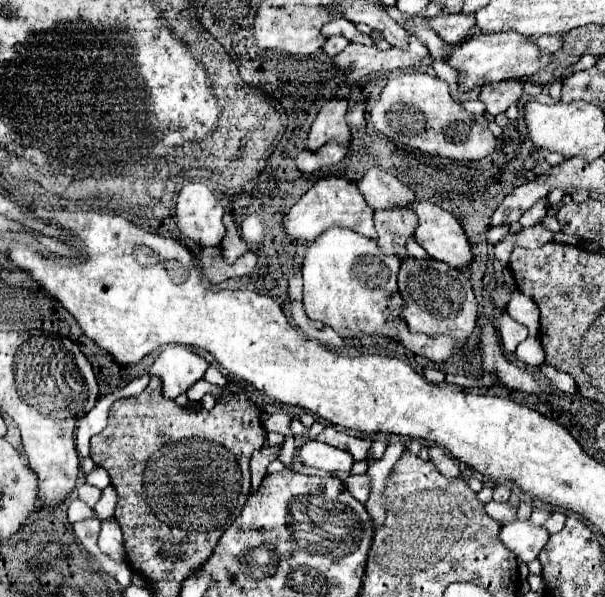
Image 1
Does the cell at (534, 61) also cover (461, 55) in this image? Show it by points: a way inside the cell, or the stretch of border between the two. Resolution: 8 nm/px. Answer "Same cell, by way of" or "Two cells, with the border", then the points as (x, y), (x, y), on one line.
Same cell, by way of (464, 52)

